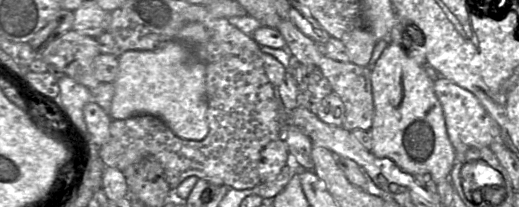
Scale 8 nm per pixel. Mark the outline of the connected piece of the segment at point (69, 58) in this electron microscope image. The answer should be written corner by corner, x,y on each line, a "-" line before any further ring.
71,29
51,41
38,57
41,57
47,64
56,65
65,75
93,91
100,84
93,71
93,60
98,54
101,53
95,38

